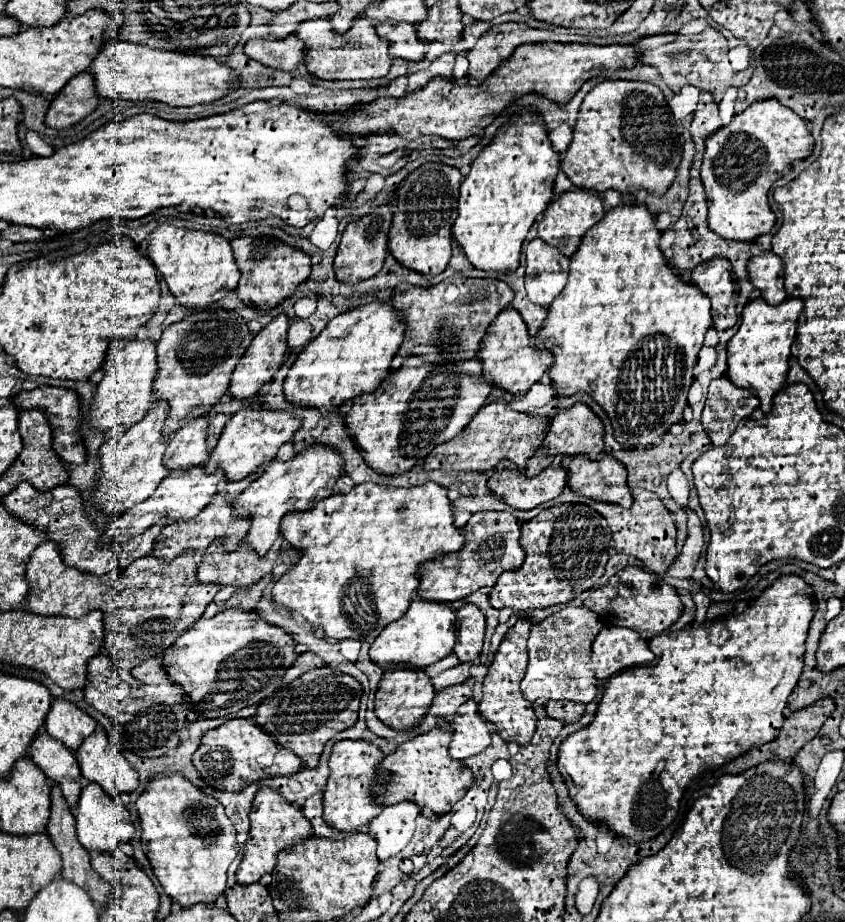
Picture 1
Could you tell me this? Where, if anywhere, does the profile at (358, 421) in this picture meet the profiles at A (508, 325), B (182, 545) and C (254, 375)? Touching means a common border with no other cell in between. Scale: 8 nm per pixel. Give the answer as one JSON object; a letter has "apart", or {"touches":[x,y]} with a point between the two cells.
{"A":{"touches":[482,372]},"B":"apart","C":"apart"}

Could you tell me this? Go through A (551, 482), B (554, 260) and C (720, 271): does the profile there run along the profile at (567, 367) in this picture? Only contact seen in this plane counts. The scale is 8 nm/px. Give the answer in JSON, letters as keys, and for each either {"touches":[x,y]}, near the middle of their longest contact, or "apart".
{"A":"apart","B":{"touches":[565,285]},"C":{"touches":[707,297]}}

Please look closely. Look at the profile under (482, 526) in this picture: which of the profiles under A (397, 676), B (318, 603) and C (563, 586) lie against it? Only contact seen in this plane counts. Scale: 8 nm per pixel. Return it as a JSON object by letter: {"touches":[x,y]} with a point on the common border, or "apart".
{"A":"apart","B":{"touches":[438,557]},"C":{"touches":[516,569]}}

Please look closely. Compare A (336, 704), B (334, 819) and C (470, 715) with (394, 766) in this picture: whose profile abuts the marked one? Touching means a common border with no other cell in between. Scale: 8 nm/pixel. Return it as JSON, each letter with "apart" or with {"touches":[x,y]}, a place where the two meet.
{"A":"apart","B":{"touches":[379,784]},"C":{"touches":[449,744]}}

